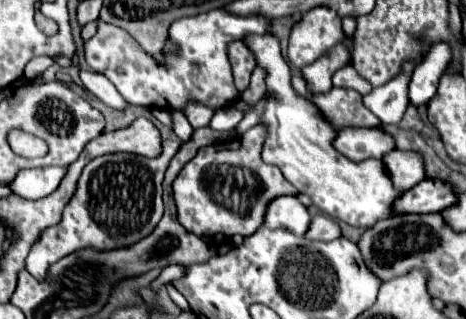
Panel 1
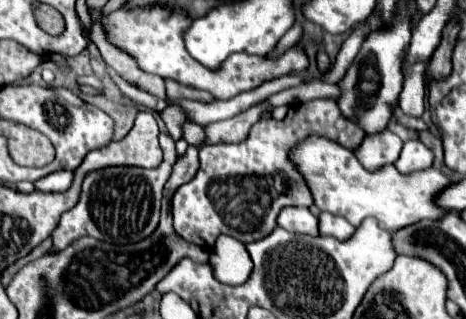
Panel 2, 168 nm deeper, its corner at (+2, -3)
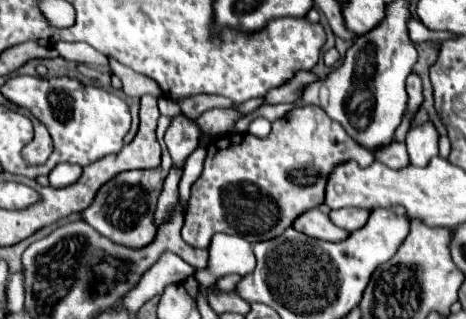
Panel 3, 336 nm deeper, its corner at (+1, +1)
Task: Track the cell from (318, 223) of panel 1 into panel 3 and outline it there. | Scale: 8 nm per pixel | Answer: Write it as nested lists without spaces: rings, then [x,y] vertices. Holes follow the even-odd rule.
[[[346,207],[346,209],[338,209],[338,211],[330,211],[330,219],[340,225],[342,229],[348,229],[350,233],[360,229],[370,217],[370,209],[354,209],[354,207]]]

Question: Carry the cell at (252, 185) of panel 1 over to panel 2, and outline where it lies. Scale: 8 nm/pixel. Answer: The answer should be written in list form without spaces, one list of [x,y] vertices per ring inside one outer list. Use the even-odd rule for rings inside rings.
[[[329,97],[291,107],[283,121],[261,119],[251,127],[247,139],[237,145],[223,143],[203,147],[199,153],[201,167],[197,175],[189,183],[181,185],[171,199],[175,231],[203,249],[211,249],[215,239],[223,233],[249,243],[263,239],[275,229],[279,209],[287,205],[309,207],[313,203],[311,193],[307,191],[303,177],[299,177],[287,161],[289,145],[307,133],[325,135],[347,149],[355,149],[355,145],[365,137],[365,131],[359,129],[355,121],[349,121],[341,113],[337,101]]]

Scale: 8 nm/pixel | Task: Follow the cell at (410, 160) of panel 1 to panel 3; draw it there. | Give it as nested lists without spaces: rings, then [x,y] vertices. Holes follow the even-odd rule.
[[[426,121],[418,127],[412,127],[406,135],[406,147],[412,165],[422,167],[428,165],[432,157],[438,155],[438,131],[432,121]]]

